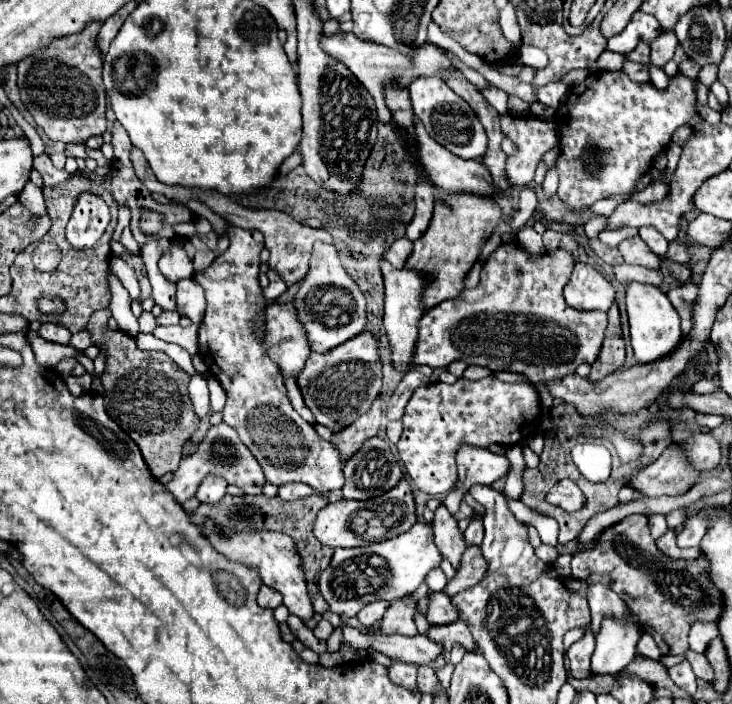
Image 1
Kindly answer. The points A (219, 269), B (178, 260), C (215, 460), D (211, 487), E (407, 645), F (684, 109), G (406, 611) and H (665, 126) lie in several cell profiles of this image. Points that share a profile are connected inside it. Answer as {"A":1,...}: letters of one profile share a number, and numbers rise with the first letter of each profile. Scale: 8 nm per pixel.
{"A":1,"B":2,"C":3,"D":4,"E":5,"F":6,"G":7,"H":6}

